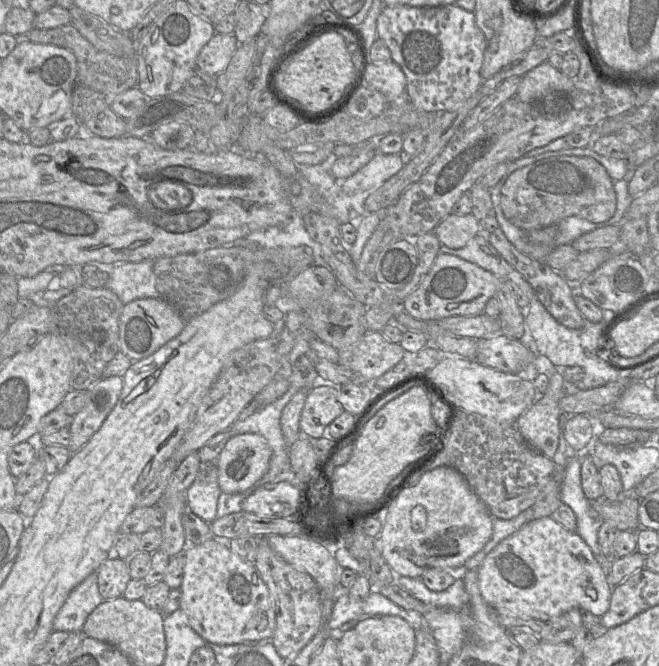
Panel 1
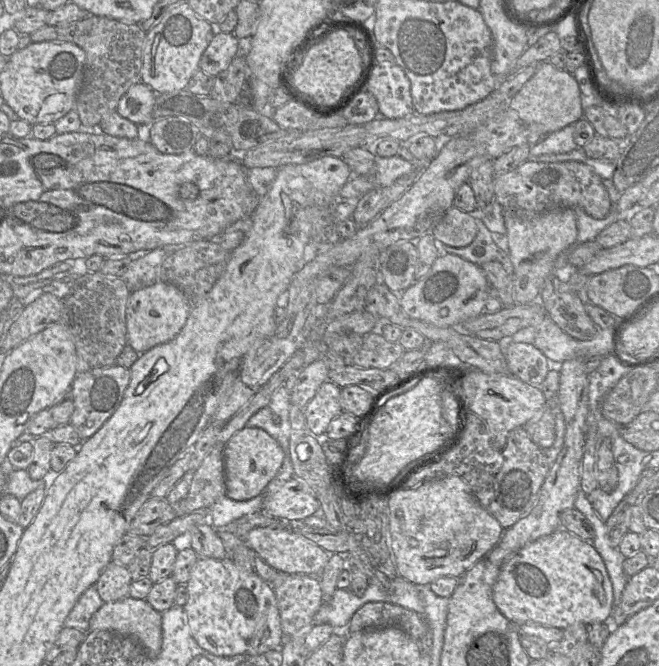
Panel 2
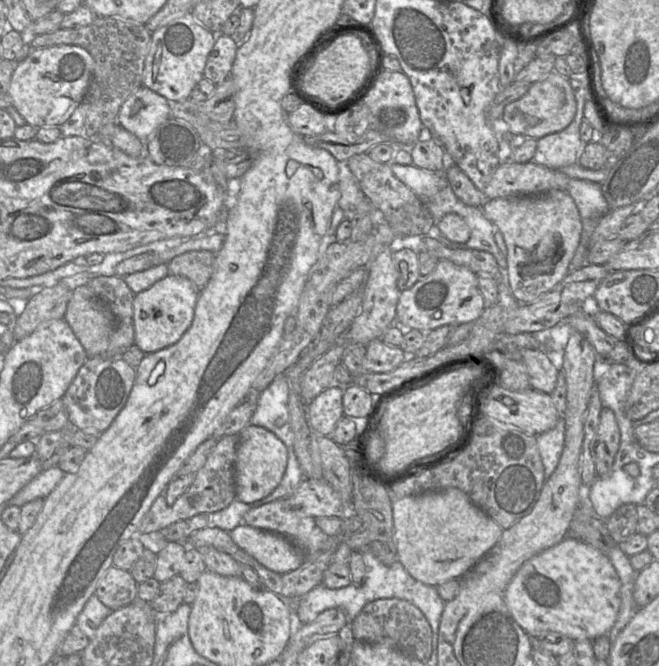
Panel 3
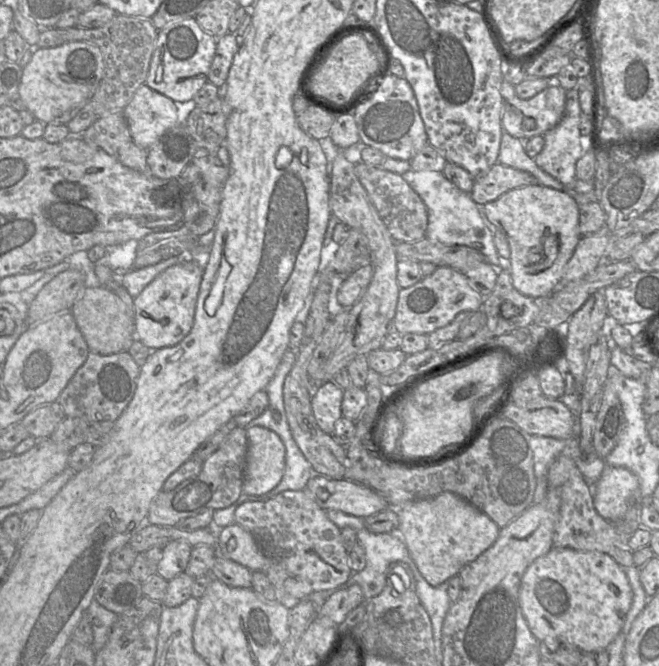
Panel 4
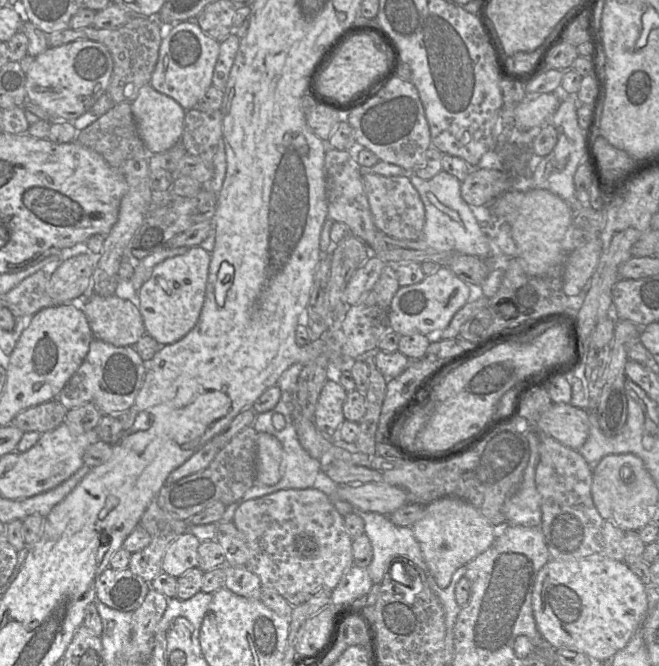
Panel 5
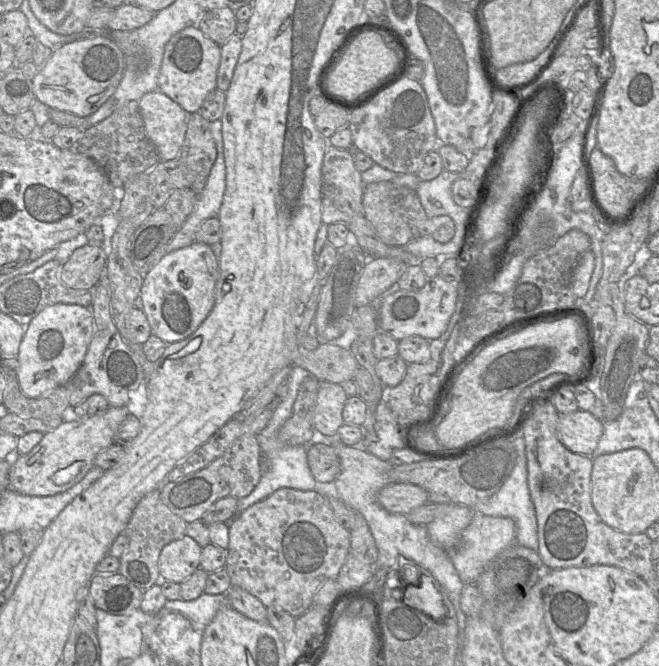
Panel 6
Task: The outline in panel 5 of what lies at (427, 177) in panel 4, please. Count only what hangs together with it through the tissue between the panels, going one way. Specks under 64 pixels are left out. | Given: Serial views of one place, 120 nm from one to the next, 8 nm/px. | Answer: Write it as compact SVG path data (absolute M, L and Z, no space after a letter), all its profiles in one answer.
M441 170L433 178L424 180L415 174L409 178L417 190L425 208L425 223L420 239L437 250L457 251L480 258L502 253L490 237L490 226L481 225L471 207L461 197L461 182L453 175Z

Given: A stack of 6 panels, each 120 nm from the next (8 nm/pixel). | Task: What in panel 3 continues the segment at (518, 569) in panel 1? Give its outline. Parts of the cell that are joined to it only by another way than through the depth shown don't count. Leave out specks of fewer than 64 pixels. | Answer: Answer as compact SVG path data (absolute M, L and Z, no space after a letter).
M567 536L559 544L526 561L513 577L504 595L516 622L529 636L560 633L573 641L594 640L607 635L621 606L621 581L608 556L590 544Z

